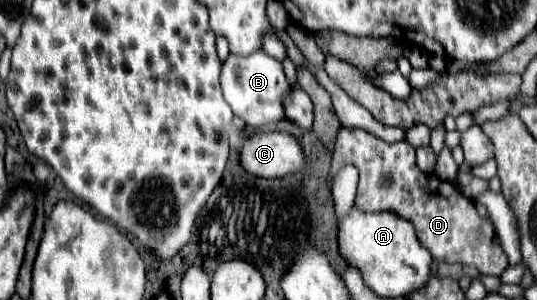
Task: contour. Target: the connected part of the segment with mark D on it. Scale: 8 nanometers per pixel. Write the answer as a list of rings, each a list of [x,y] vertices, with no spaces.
[[[343,126],[333,152],[329,184],[337,174],[337,168],[345,164],[355,164],[359,168],[355,206],[361,212],[395,212],[409,220],[415,226],[421,246],[427,248],[435,260],[471,264],[481,274],[491,276],[501,276],[507,268],[507,256],[501,250],[493,224],[477,214],[473,202],[455,190],[455,184],[423,174],[415,162],[415,148],[407,142],[401,140],[385,144],[381,138],[365,132],[363,128]]]

